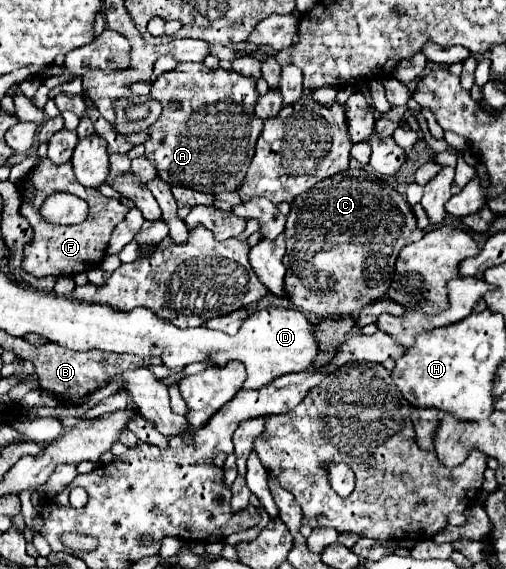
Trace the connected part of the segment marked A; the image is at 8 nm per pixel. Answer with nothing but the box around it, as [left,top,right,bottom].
[145,64,263,194]

